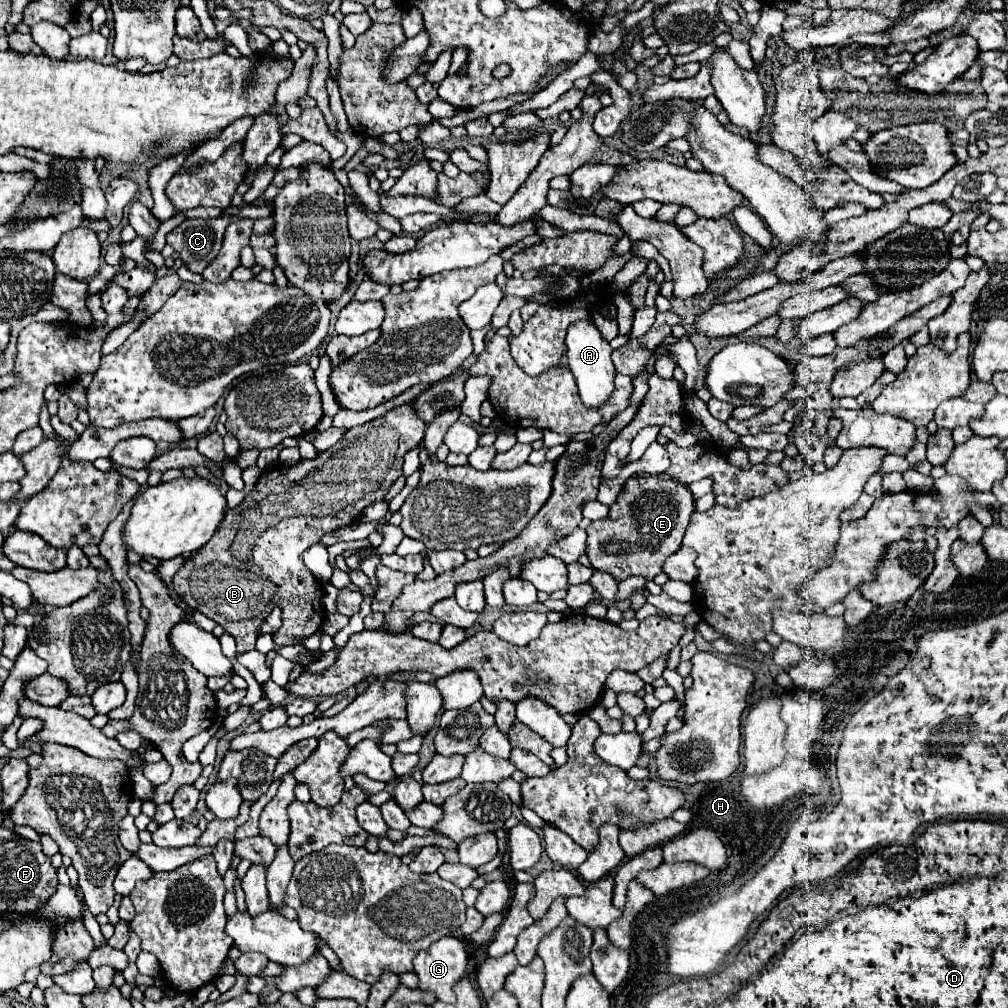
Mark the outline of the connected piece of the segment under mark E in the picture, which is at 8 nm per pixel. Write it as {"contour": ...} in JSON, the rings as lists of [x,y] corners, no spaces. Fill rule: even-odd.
{"contour":[[[634,474],[626,480],[622,494],[610,506],[610,514],[604,520],[592,522],[586,528],[586,554],[596,570],[608,572],[616,582],[630,576],[644,576],[652,580],[662,572],[664,560],[674,554],[680,544],[690,516],[694,512],[694,496],[682,482],[670,482],[670,478],[658,478],[648,474]]]}

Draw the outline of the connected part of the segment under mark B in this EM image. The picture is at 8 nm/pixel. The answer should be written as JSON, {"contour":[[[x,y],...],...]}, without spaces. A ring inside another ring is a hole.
{"contour":[[[408,402],[388,410],[376,420],[348,430],[338,446],[320,452],[314,460],[300,460],[294,466],[276,464],[264,470],[254,490],[236,508],[230,508],[226,512],[226,520],[222,522],[216,536],[184,562],[184,566],[174,576],[172,588],[192,610],[202,612],[204,616],[220,624],[236,640],[238,654],[254,650],[254,642],[260,632],[258,628],[274,608],[282,608],[284,620],[282,628],[274,636],[274,642],[278,646],[296,644],[298,640],[312,636],[324,620],[324,588],[320,580],[314,578],[304,566],[302,552],[316,544],[322,534],[354,524],[368,504],[384,500],[390,486],[396,482],[398,476],[402,476],[404,454],[420,444],[420,440],[424,438],[424,430],[426,422],[422,422],[422,418],[418,420],[418,414],[414,414],[414,406],[410,406]]]}

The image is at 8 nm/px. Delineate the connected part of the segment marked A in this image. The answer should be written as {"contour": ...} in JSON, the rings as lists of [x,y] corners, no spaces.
{"contour":[[[578,320],[574,324],[570,324],[570,330],[566,334],[566,356],[568,356],[568,366],[572,370],[572,374],[576,376],[578,382],[578,392],[582,396],[582,402],[590,408],[598,408],[600,404],[604,404],[612,390],[614,390],[614,374],[616,368],[610,360],[612,354],[612,346],[608,340],[602,338],[600,330],[596,328],[594,322],[590,320]]]}

